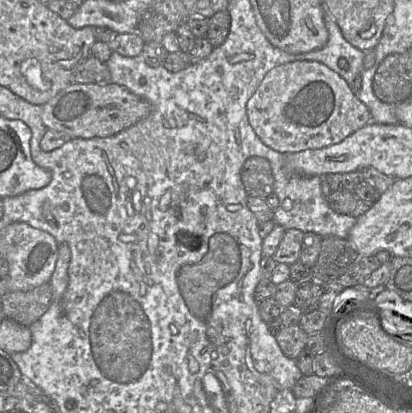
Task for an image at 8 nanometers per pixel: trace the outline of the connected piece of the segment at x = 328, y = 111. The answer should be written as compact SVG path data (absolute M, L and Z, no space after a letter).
M299 60L274 67L264 76L248 100L246 108L249 124L259 139L269 148L284 154L340 143L372 122L369 109L358 99L348 83L339 74L317 61Z

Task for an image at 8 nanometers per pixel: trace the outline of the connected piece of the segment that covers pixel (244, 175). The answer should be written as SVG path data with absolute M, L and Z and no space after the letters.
M259 156L248 158L241 167L240 177L248 196L266 199L273 194L274 178L267 159Z

